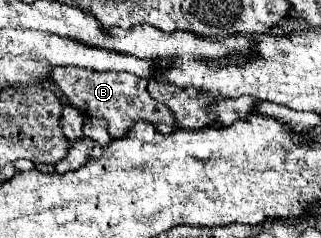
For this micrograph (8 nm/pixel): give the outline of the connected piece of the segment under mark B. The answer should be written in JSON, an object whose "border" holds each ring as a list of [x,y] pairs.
{"border":[[[54,68],[52,70],[52,82],[62,90],[62,94],[68,98],[72,106],[76,106],[84,116],[88,118],[104,118],[108,122],[108,132],[114,138],[126,136],[126,130],[134,126],[134,122],[150,122],[156,128],[166,126],[166,128],[176,128],[172,112],[166,108],[166,104],[154,100],[148,90],[146,78],[138,78],[134,74],[127,72],[92,72],[85,68]]]}

